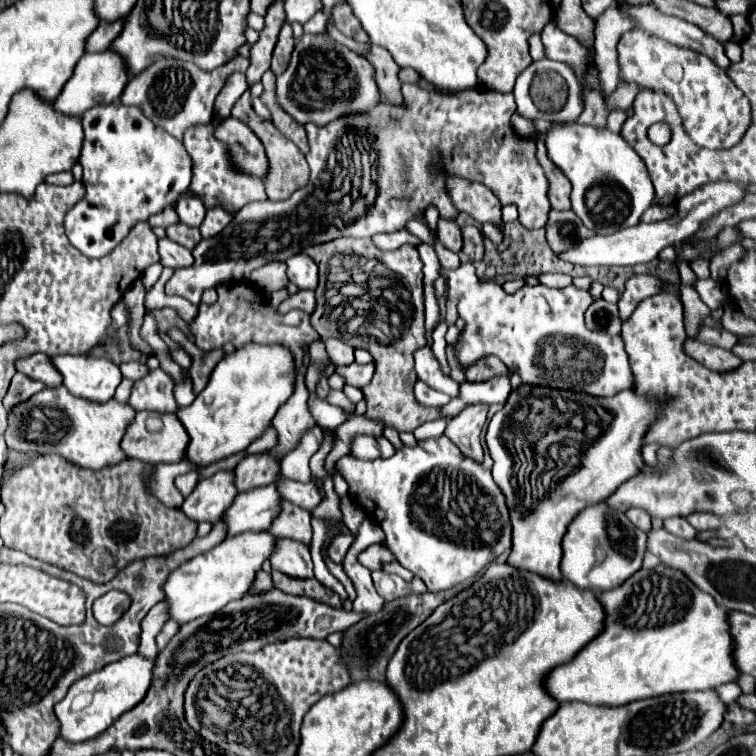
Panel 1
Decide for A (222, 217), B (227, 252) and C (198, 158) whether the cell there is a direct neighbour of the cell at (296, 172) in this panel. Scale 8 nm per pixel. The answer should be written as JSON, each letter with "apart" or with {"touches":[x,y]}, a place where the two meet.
{"A":"apart","B":{"touches":[299,188]},"C":{"touches":[264,188]}}

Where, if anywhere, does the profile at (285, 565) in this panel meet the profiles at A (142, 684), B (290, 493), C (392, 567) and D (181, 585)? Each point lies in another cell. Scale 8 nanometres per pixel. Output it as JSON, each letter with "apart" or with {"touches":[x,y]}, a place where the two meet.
{"A":"apart","B":"apart","C":"apart","D":{"touches":[273,547]}}

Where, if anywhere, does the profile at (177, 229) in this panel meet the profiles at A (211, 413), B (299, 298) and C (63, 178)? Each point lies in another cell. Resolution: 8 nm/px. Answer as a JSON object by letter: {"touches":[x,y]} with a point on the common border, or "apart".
{"A":"apart","B":"apart","C":"apart"}

